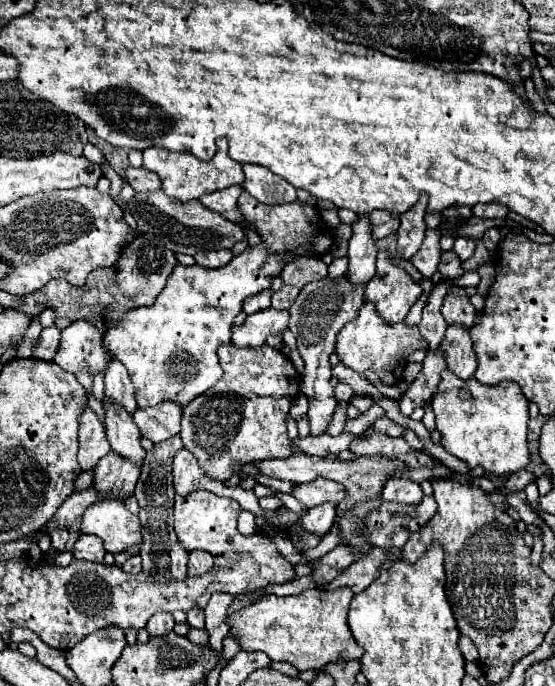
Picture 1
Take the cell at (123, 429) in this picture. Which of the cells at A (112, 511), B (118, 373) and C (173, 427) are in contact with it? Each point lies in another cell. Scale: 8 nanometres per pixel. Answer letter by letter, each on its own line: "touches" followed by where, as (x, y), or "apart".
A: apart
B: touches (118, 405)
C: touches (136, 426)

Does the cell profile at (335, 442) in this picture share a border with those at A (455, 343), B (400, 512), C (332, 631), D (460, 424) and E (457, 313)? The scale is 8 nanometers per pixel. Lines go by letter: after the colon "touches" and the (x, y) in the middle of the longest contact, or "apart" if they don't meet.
A: apart
B: apart
C: apart
D: apart
E: apart

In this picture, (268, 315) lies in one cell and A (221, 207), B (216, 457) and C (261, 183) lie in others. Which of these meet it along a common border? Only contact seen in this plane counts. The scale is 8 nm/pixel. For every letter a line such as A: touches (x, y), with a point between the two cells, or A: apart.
A: apart
B: touches (247, 347)
C: apart

